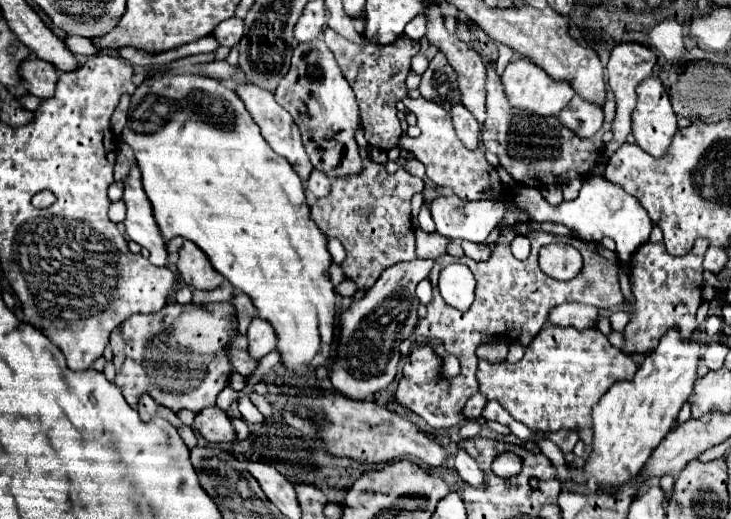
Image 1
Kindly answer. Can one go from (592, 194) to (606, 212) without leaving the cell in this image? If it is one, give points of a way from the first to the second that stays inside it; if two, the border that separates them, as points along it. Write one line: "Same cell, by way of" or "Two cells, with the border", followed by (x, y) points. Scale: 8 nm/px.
Same cell, by way of (597, 204)

